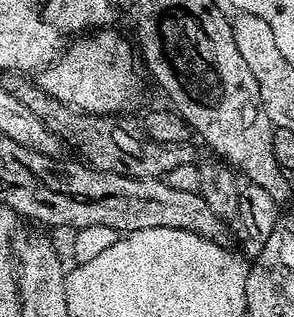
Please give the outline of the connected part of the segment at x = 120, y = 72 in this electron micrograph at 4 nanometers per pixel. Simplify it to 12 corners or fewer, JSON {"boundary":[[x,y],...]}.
{"boundary":[[112,27],[75,38],[39,89],[78,113],[127,114],[144,81]]}

